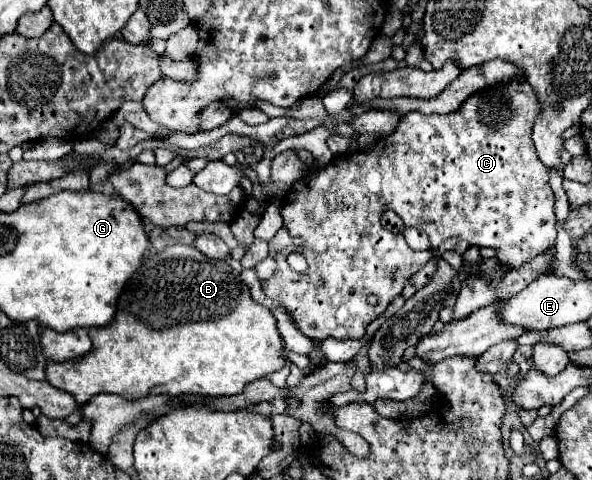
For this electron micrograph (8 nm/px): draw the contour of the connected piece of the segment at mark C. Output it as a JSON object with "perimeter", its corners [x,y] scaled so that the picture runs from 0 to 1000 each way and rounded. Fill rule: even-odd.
{"perimeter":[[[867,169],[802,194],[769,235],[715,240],[698,231],[677,244],[671,269],[650,290],[640,290],[623,319],[600,315],[593,323],[569,323],[546,352],[522,356],[495,381],[475,431],[485,485],[515,498],[508,531],[519,540],[519,565],[495,565],[481,544],[478,519],[465,531],[465,573],[441,585],[444,610],[478,635],[495,660],[498,681],[532,710],[549,702],[610,706],[620,677],[677,615],[694,573],[728,540],[728,523],[698,523],[684,506],[681,485],[654,481],[644,469],[644,448],[654,435],[667,440],[684,473],[715,477],[731,515],[758,494],[779,494],[796,510],[840,519],[840,540],[870,560],[924,523],[938,510],[941,456],[934,444],[938,406],[927,385],[927,352],[907,331],[897,290],[897,265],[910,231],[914,219],[900,181],[890,169]],[[623,615],[640,623],[633,640],[620,631]]]}

